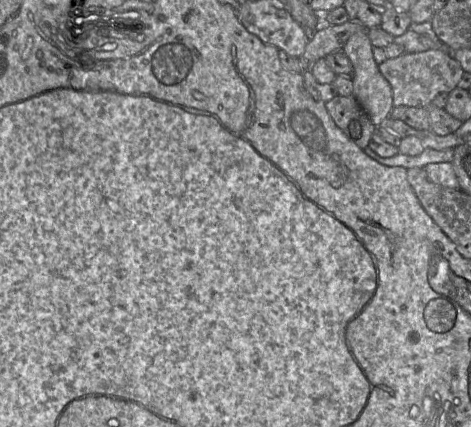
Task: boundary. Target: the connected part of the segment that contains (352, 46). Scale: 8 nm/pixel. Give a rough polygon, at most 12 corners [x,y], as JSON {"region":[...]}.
{"region":[[367,30],[342,51],[353,65],[353,96],[379,127],[392,88],[374,60]]}

